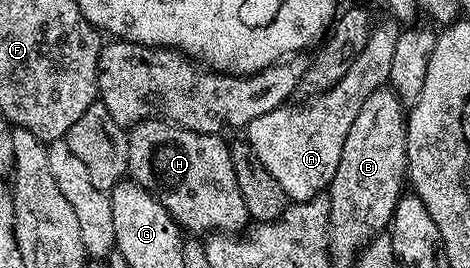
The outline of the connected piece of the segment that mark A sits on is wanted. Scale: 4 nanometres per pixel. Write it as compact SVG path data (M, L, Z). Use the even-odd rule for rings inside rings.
M387 21L375 23L366 48L362 48L358 60L354 60L350 72L346 72L338 84L301 101L304 102L301 106L285 104L274 112L266 112L266 116L258 116L246 127L246 141L258 160L262 160L262 168L278 180L292 202L305 202L327 191L334 172L338 172L338 160L342 160L342 144L346 144L350 124L354 124L366 96L388 82L394 44L398 44L401 27L395 21Z

